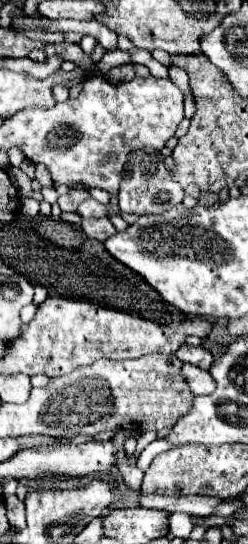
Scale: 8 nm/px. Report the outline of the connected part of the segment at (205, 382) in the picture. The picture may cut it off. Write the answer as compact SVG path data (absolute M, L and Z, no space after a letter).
M188 362L182 364L182 376L184 376L186 384L190 386L190 390L194 394L210 394L214 390L214 386L216 386L212 382L212 376L206 370L196 368L194 364L188 364Z

